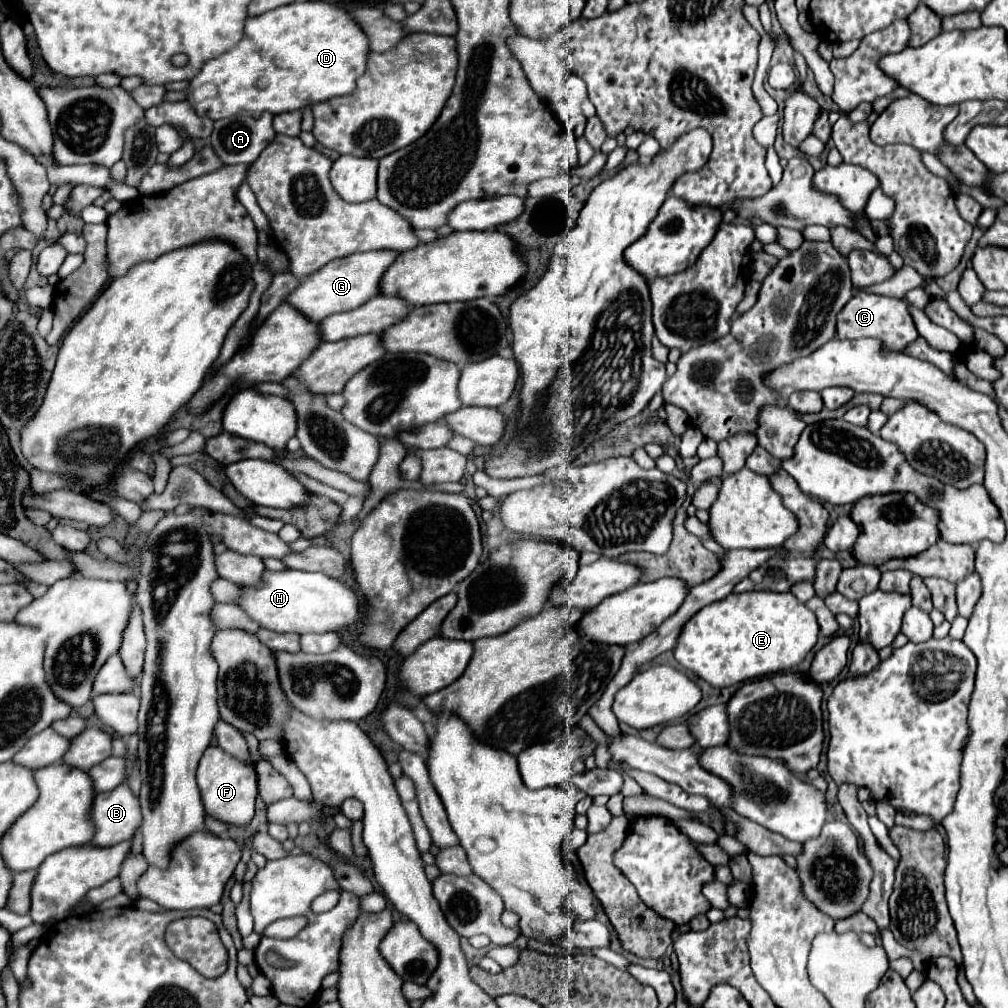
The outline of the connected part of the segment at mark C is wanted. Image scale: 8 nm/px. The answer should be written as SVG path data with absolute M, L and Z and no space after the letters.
M856 294L838 314L838 334L836 338L878 338L888 350L904 350L918 338L918 330L914 326L908 304L900 298L880 296L880 294Z

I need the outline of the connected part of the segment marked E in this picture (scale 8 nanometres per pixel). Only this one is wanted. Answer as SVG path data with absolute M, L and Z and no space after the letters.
M734 592L724 600L704 606L682 626L674 658L708 684L724 688L794 668L814 648L816 640L818 622L794 594Z

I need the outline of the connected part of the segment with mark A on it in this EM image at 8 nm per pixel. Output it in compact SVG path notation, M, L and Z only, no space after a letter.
M264 112L258 120L234 116L214 122L210 144L224 164L252 164L274 136L272 114Z

